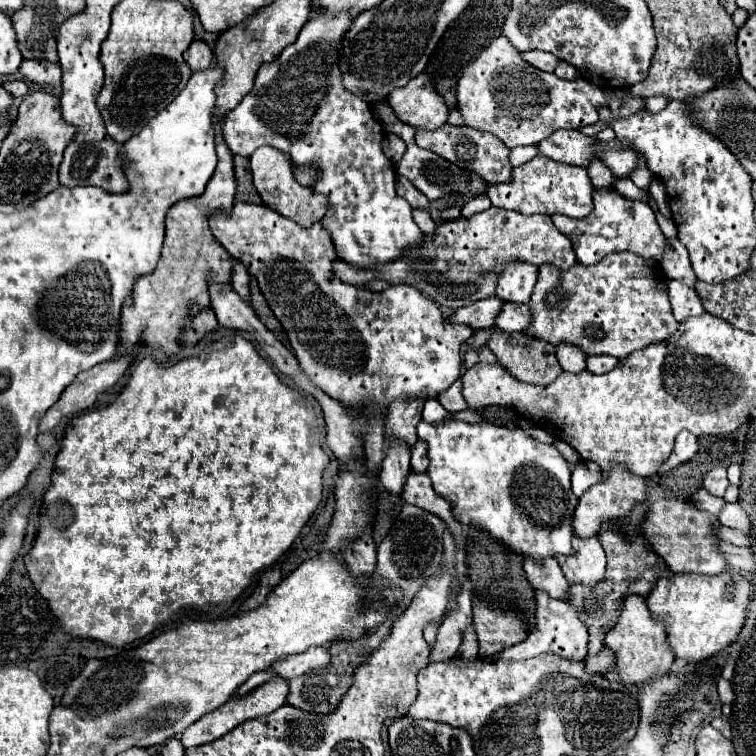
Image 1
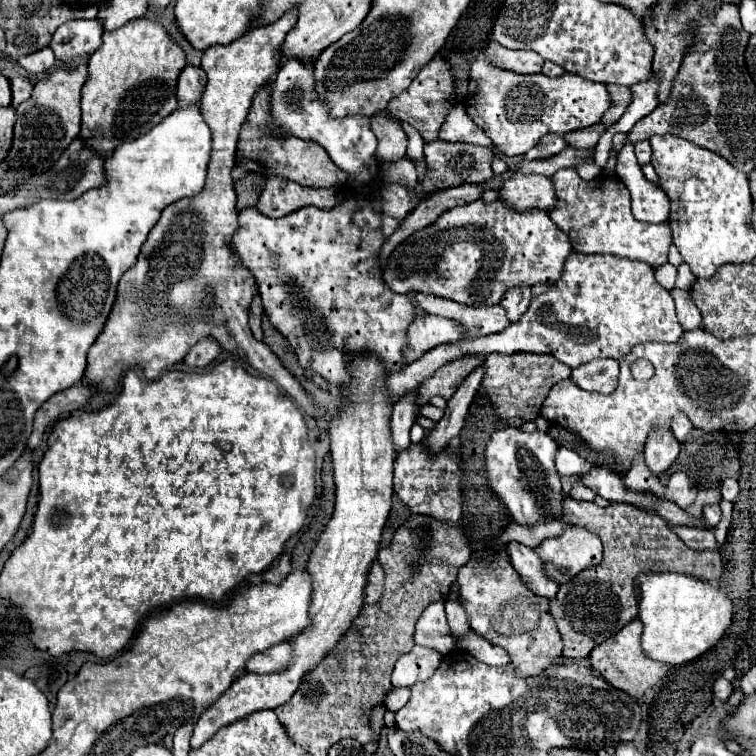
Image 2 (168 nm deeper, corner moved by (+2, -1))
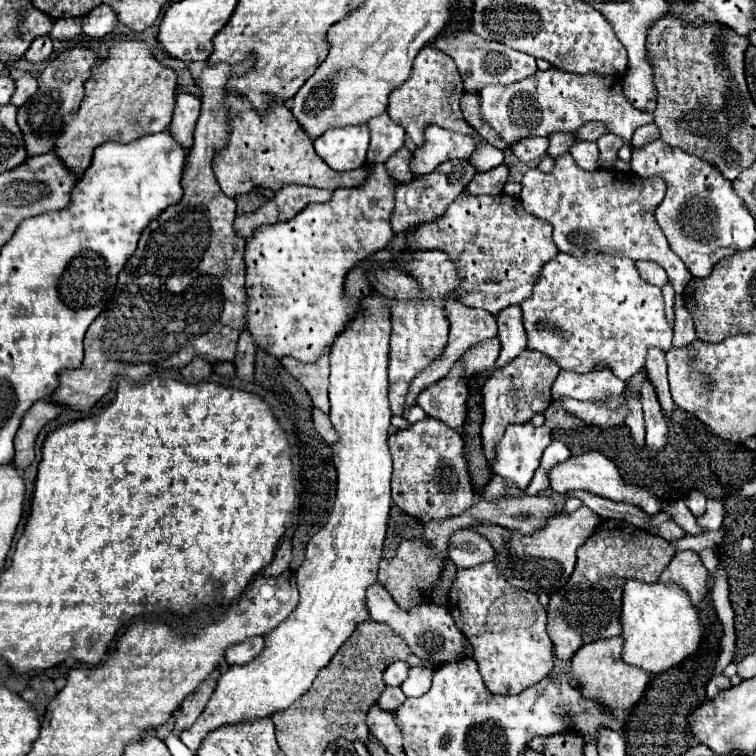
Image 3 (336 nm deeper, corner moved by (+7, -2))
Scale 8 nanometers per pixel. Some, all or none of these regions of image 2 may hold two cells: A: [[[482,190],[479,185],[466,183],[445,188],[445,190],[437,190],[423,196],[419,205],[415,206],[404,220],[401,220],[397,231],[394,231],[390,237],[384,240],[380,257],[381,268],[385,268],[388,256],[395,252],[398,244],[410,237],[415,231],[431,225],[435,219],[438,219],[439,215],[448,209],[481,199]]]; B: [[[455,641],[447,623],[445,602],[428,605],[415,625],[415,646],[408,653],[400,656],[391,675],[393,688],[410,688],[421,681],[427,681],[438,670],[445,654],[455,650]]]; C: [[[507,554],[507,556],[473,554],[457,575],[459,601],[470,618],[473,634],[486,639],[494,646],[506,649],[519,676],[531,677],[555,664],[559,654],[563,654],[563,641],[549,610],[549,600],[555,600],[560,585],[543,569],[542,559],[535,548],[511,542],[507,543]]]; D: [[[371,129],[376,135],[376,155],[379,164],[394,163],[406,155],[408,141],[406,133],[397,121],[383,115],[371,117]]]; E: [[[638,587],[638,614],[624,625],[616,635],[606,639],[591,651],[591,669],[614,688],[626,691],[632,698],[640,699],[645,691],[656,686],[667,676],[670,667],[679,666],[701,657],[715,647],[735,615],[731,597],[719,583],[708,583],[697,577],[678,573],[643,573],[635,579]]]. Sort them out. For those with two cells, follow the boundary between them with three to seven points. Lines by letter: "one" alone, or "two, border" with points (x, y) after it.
A: one
B: two, border (415, 644), (433, 647), (444, 654)
C: two, border (508, 555), (508, 560), (525, 584), (533, 592), (549, 599)
D: one
E: two, border (637, 615), (642, 623), (641, 648), (647, 656), (663, 661), (669, 667)

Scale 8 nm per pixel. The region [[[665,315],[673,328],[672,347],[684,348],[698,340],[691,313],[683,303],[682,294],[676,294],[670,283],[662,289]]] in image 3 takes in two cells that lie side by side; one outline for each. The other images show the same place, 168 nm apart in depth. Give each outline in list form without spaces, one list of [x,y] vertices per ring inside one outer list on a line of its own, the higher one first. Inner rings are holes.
[[[667,283],[666,286],[663,287],[662,294],[664,296],[666,318],[668,318],[671,325],[674,325],[674,298],[676,293],[670,283]]]
[[[676,294],[674,298],[674,325],[672,328],[672,347],[684,348],[698,340],[693,318],[683,303],[682,294]]]

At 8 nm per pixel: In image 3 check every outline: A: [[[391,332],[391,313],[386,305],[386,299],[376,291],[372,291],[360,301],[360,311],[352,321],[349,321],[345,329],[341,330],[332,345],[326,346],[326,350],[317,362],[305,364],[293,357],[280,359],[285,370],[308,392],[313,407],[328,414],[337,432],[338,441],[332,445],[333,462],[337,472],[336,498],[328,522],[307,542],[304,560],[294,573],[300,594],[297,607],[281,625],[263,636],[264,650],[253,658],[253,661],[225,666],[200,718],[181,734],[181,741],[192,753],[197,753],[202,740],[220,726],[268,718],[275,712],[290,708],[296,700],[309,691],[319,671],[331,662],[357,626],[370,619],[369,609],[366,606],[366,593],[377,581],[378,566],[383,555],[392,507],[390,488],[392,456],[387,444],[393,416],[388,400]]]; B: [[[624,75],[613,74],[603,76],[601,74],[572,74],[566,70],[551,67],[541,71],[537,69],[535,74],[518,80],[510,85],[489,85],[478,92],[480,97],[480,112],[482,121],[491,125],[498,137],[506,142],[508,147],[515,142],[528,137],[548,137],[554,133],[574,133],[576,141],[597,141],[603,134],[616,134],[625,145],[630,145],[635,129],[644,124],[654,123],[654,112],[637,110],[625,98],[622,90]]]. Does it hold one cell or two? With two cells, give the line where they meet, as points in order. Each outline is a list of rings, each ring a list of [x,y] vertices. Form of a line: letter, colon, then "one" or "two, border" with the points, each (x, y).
A: two, border (331, 346), (329, 351), (329, 383), (327, 386), (329, 414)
B: two, border (607, 130), (600, 121), (589, 121), (574, 133)

